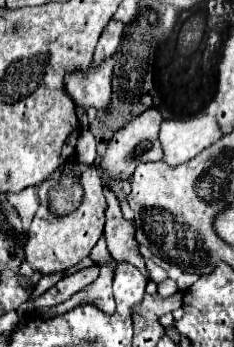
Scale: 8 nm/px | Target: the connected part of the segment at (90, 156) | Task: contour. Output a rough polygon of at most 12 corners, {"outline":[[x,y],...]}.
{"outline":[[90,130],[78,138],[76,160],[96,162],[96,138]]}

